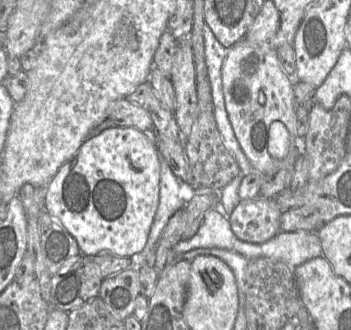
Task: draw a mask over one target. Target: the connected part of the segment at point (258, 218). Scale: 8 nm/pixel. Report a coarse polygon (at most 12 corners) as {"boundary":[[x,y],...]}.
{"boundary":[[274,198],[241,200],[228,220],[240,240],[284,232]]}

